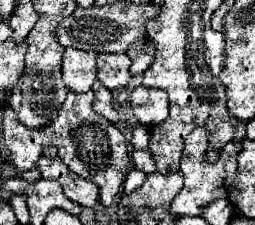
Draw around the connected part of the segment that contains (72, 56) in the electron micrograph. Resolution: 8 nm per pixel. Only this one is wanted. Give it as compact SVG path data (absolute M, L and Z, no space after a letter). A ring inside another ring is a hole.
M66 49L62 57L62 79L74 93L90 91L96 79L96 53Z

